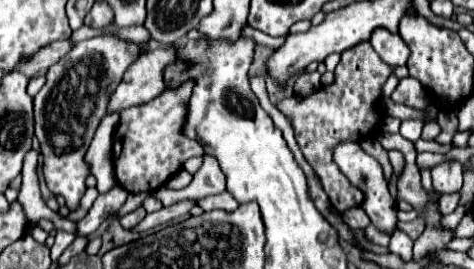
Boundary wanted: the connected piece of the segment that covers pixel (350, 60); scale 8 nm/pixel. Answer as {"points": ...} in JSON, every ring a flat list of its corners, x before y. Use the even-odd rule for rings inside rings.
{"points":[[362,41,340,53,336,77,330,85,324,85,322,89,318,89,310,97,300,99,298,103,294,103,292,99,286,99,278,105,278,109,282,113,292,117,296,141,298,141,306,161,312,165,314,173,318,175,336,213,344,213,350,207,362,205,362,193,358,187,354,187,344,177,344,173,334,163,334,159,332,159,334,147,344,141,358,143,380,131,382,119,384,119,382,85,390,75,392,75,390,67,384,65,384,61,380,61,380,57,372,49,370,41]]}

